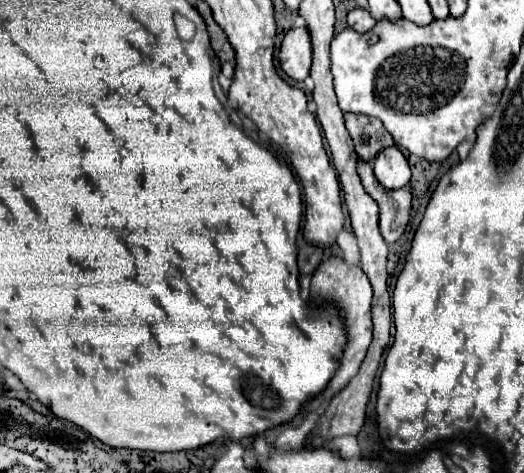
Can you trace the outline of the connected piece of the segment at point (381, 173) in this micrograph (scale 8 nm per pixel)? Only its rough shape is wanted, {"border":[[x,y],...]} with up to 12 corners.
{"border":[[389,146],[373,160],[377,180],[387,190],[411,178],[407,158]]}

